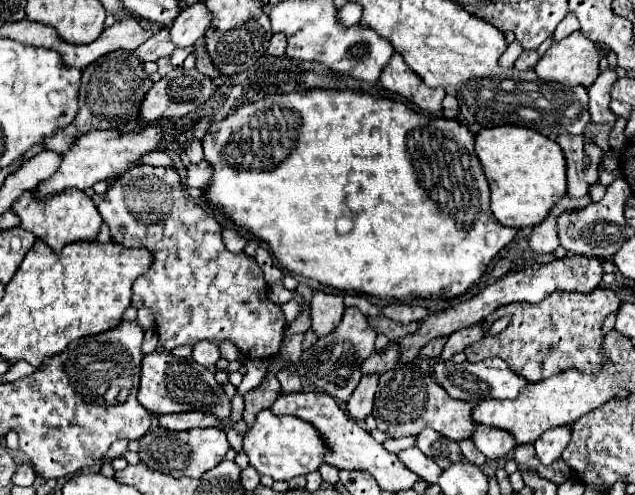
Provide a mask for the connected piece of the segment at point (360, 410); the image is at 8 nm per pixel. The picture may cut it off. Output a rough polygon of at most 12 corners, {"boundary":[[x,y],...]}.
{"boundary":[[378,375],[360,379],[346,403],[352,419],[372,413]]}

